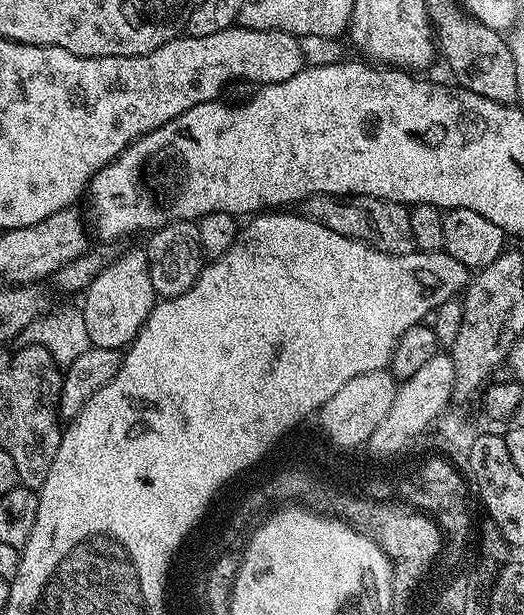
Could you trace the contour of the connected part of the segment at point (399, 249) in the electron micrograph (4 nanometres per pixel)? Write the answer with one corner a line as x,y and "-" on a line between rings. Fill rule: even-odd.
319,193
306,202
306,212
317,223
329,227
337,235
364,241
371,248
389,255
405,255
416,252
413,226
409,224
410,208
395,201
382,201
376,197
334,197

